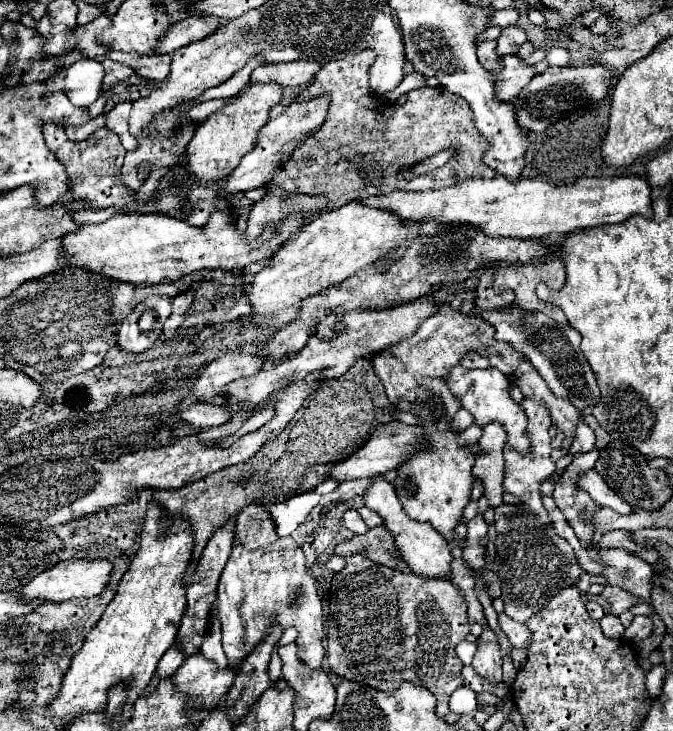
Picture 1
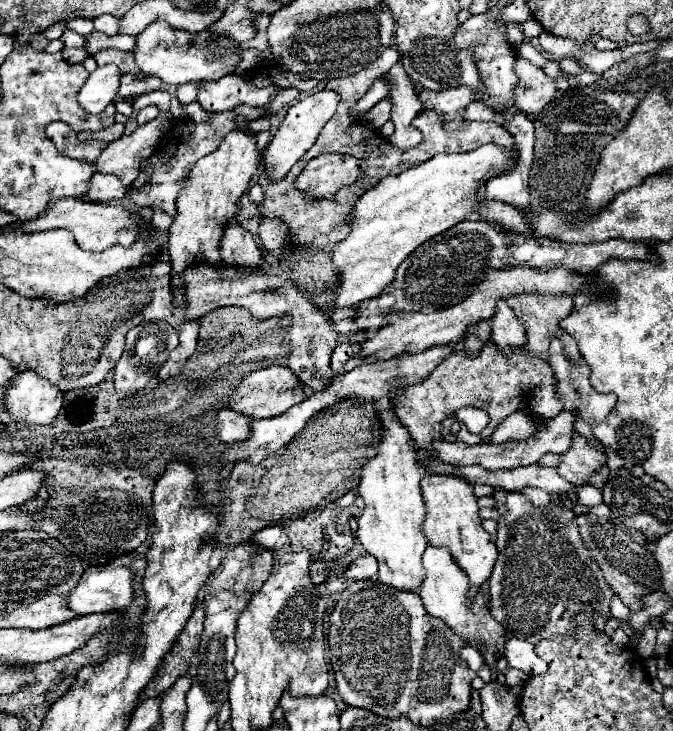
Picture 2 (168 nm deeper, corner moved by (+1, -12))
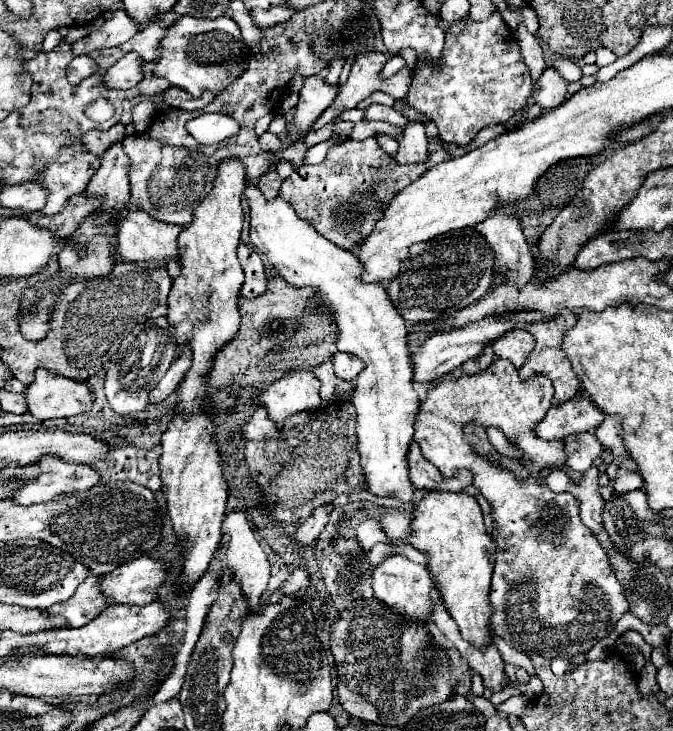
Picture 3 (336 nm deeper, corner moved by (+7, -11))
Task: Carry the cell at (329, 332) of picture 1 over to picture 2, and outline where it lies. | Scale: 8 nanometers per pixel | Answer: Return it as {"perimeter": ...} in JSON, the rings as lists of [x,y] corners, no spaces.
{"perimeter":[[[340,342],[334,352],[332,352],[332,360],[330,360],[330,366],[334,372],[340,372],[342,370],[342,364],[350,358],[356,358],[360,354],[360,344],[350,344],[350,342]]]}

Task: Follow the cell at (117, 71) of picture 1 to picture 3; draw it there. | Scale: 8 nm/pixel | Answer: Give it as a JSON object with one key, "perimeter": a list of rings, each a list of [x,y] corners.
{"perimeter":[[[146,63],[144,65],[144,79],[142,79],[142,83],[138,83],[138,89],[144,95],[162,95],[166,89],[170,89],[170,83],[166,79],[154,75],[154,63]]]}

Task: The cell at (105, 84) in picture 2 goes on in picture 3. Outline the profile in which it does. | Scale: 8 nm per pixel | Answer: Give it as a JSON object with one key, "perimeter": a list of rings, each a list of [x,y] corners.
{"perimeter":[[[128,53],[126,57],[122,57],[116,65],[112,65],[104,77],[108,89],[132,89],[136,87],[142,77],[142,63],[144,59],[138,53]]]}

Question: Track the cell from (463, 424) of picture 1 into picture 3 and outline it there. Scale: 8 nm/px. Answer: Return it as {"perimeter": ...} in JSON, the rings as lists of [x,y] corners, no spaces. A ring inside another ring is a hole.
{"perimeter":[[[496,359],[492,367],[478,375],[462,375],[456,381],[444,377],[434,387],[430,387],[428,399],[420,405],[414,423],[414,441],[420,445],[422,455],[430,463],[434,463],[444,477],[452,477],[458,469],[468,469],[472,473],[472,485],[486,497],[492,507],[494,521],[498,525],[498,529],[494,529],[492,533],[498,551],[490,591],[490,601],[494,607],[494,633],[520,653],[538,653],[546,659],[572,659],[574,655],[588,653],[600,639],[608,637],[616,629],[618,619],[628,611],[628,601],[626,591],[618,583],[612,563],[608,561],[608,553],[600,547],[596,535],[592,535],[592,531],[588,531],[588,527],[584,527],[580,519],[580,501],[572,493],[554,493],[542,479],[544,471],[566,465],[564,441],[542,441],[534,433],[536,425],[552,407],[552,397],[552,381],[548,381],[544,375],[520,379],[518,369],[512,363],[508,363],[506,359]],[[468,423],[500,429],[506,439],[522,451],[524,461],[532,465],[528,477],[518,479],[514,473],[502,469],[498,463],[488,461],[488,457],[476,453],[462,433],[464,425]]]}

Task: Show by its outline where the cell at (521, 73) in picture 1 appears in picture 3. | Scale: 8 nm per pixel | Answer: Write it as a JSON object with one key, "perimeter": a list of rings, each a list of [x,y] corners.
{"perimeter":[[[548,67],[538,79],[536,103],[542,109],[552,109],[562,105],[566,99],[568,99],[568,81],[562,79],[562,75],[556,69]]]}

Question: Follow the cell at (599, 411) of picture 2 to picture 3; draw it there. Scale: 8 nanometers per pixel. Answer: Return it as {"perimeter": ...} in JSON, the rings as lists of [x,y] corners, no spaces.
{"perimeter":[[[606,415],[604,423],[600,423],[600,427],[596,429],[596,437],[602,443],[602,447],[612,449],[612,453],[614,453],[614,459],[608,467],[608,477],[614,481],[618,477],[618,469],[620,469],[622,461],[630,459],[630,453],[624,445],[624,439],[622,439],[622,419],[620,419],[620,415]]]}

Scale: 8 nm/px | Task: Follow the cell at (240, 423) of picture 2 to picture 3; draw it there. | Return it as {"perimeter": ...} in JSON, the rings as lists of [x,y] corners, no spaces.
{"perimeter":[[[258,409],[252,419],[244,425],[244,437],[246,439],[280,439],[282,437],[282,429],[266,415],[264,409]]]}

